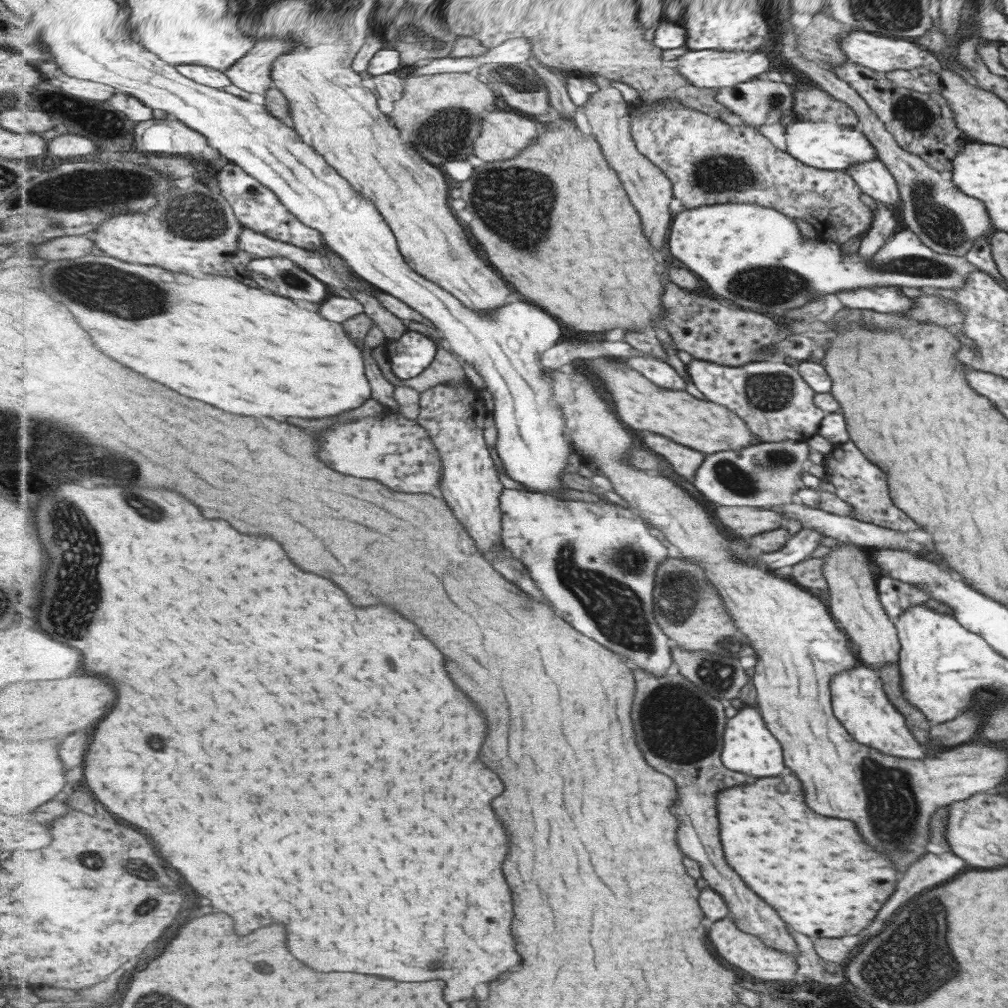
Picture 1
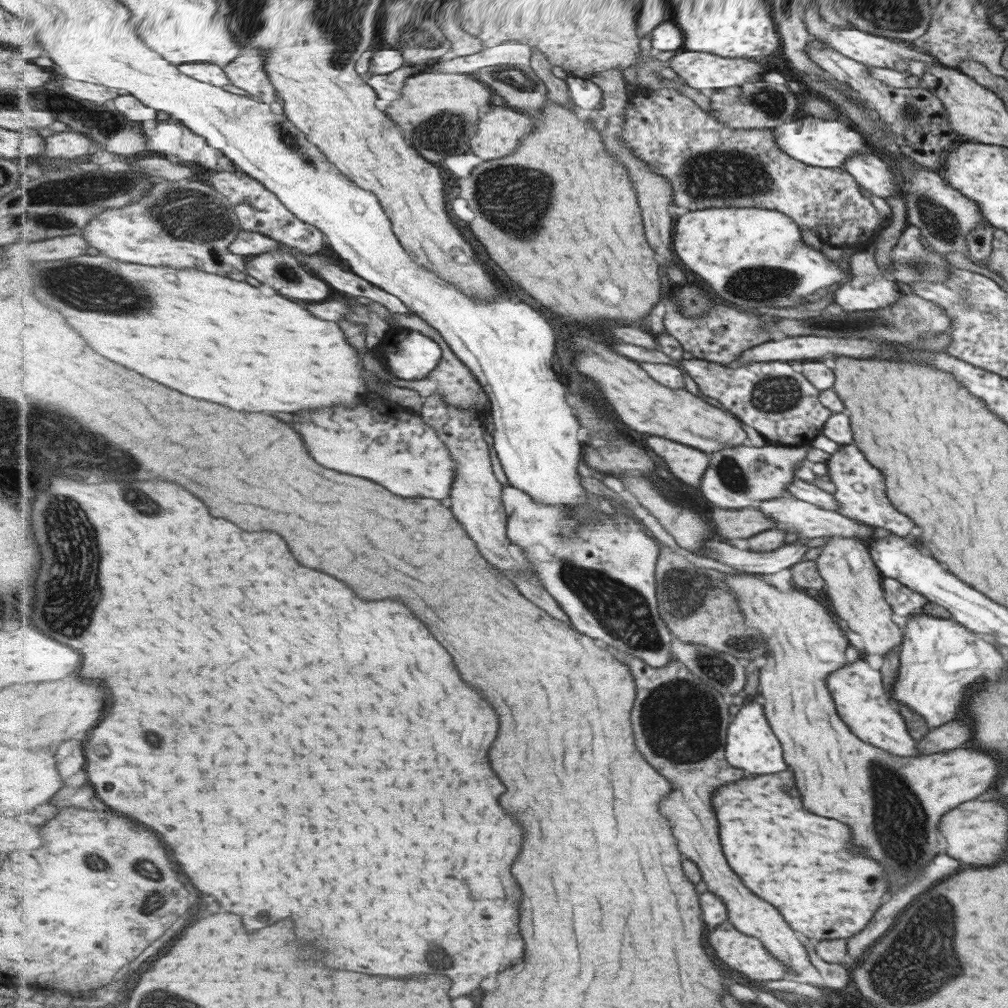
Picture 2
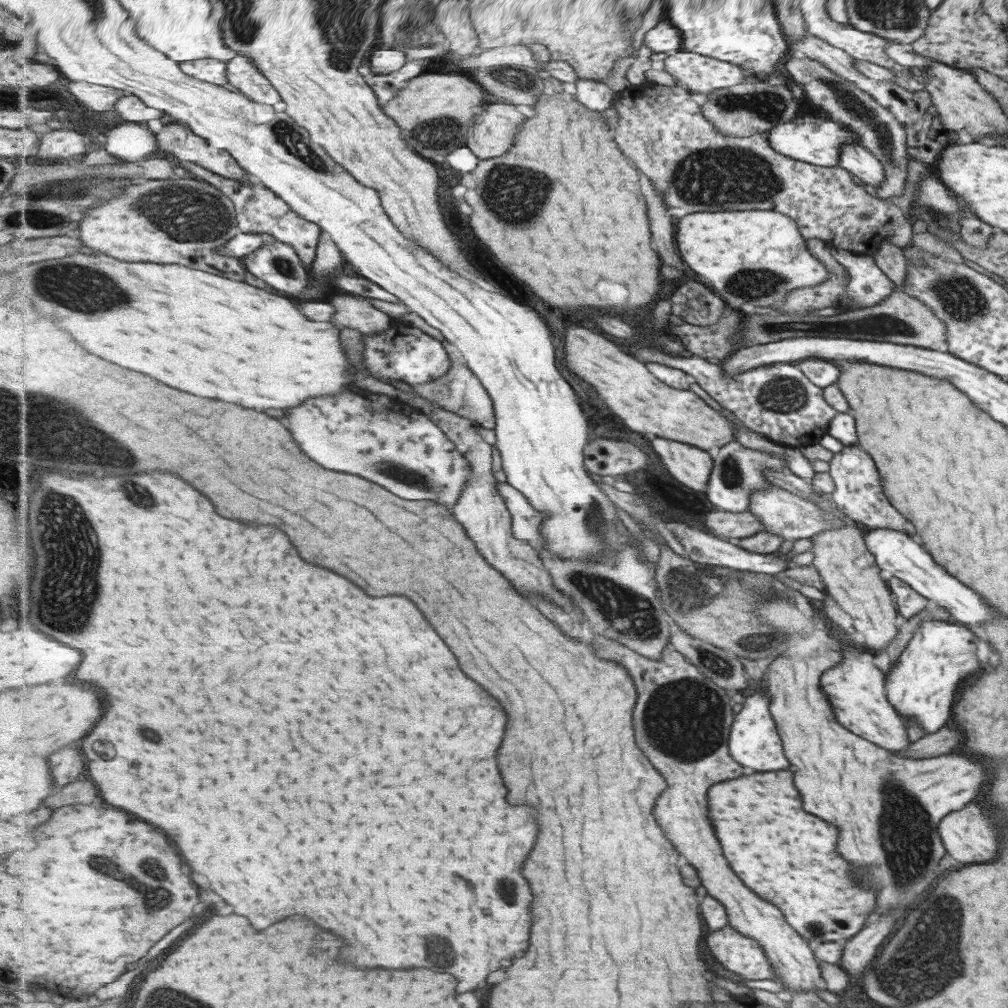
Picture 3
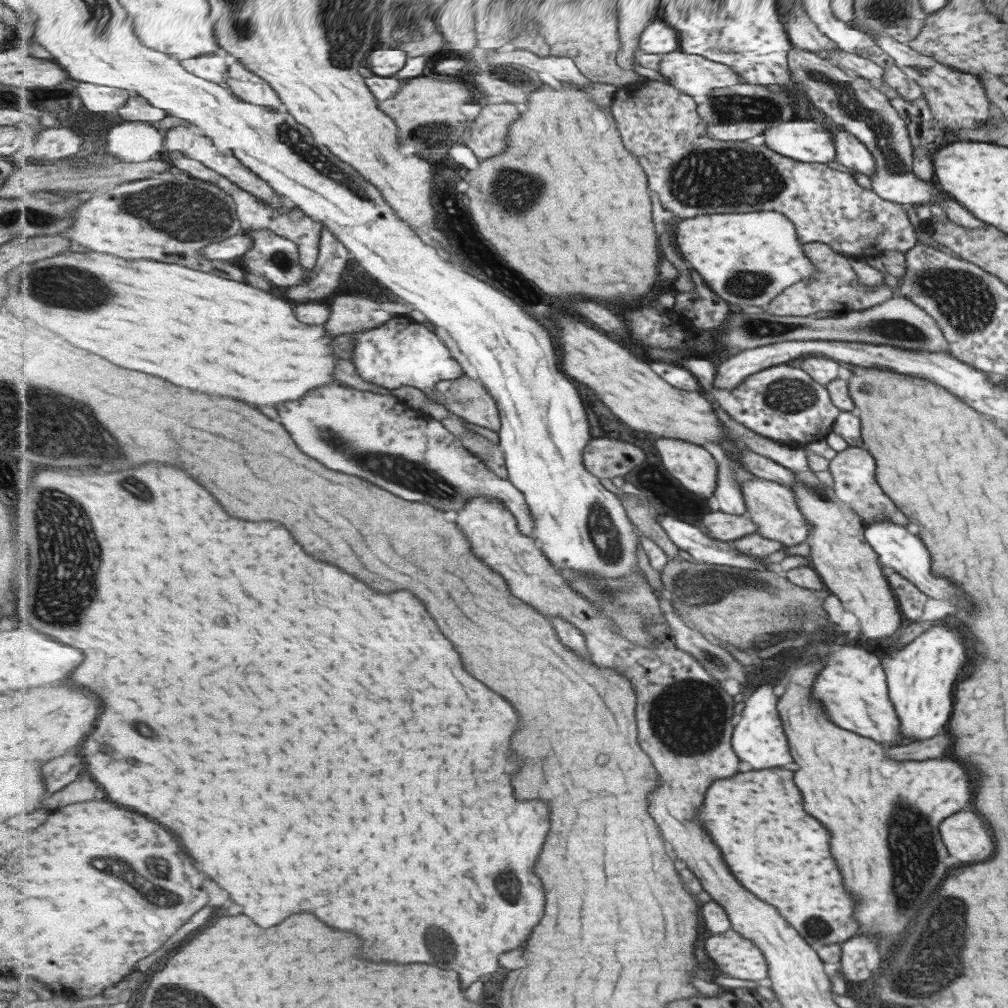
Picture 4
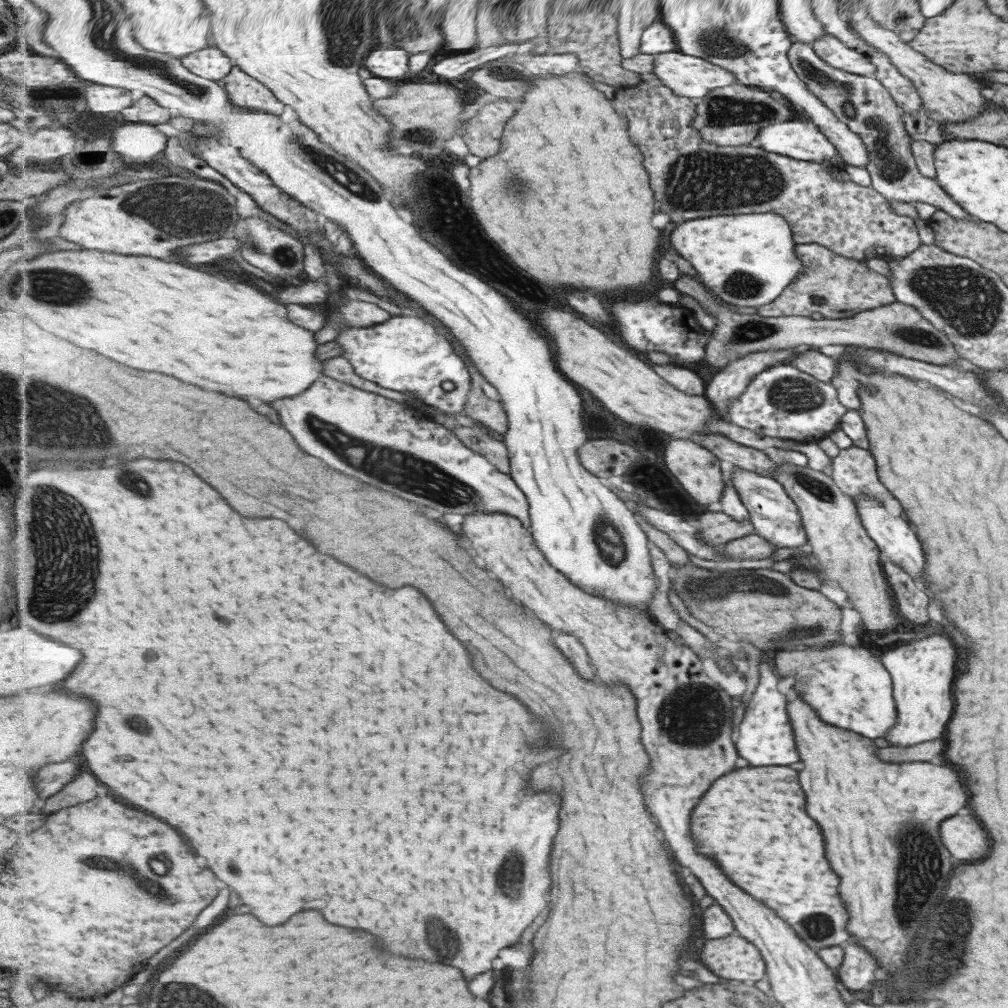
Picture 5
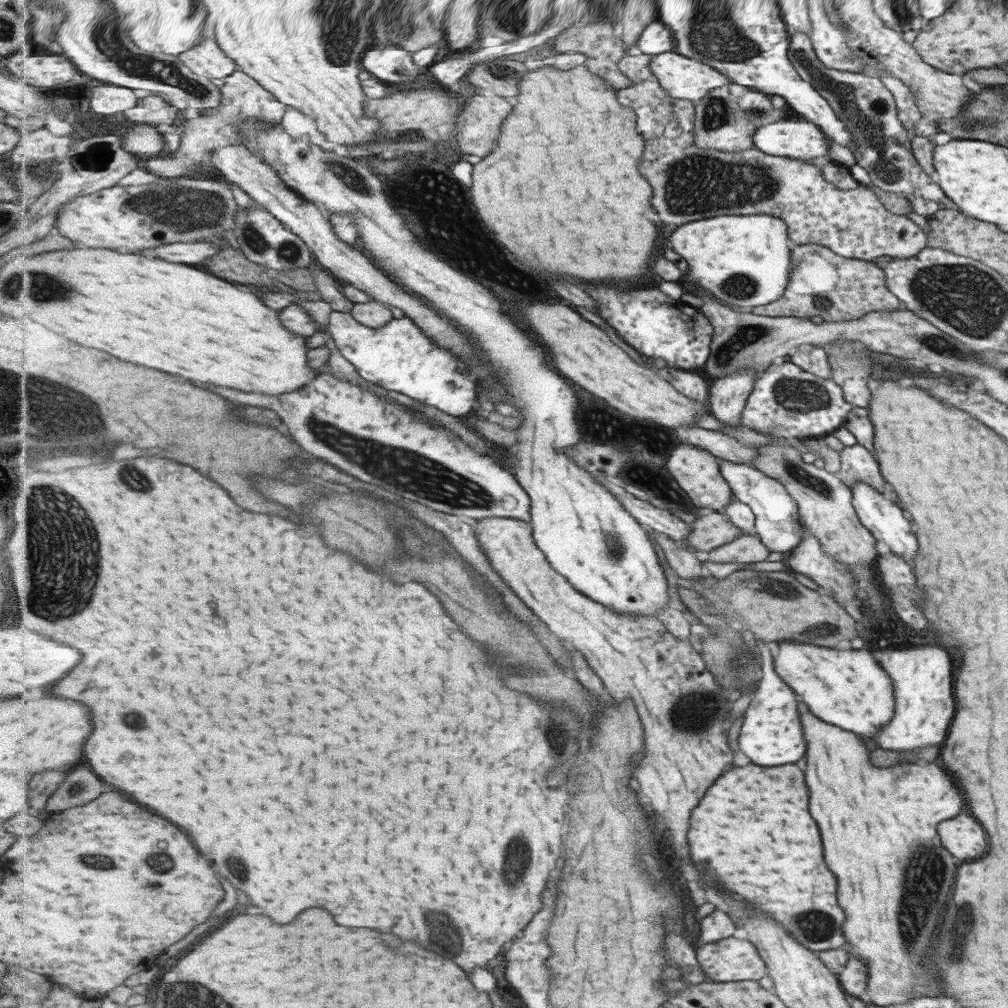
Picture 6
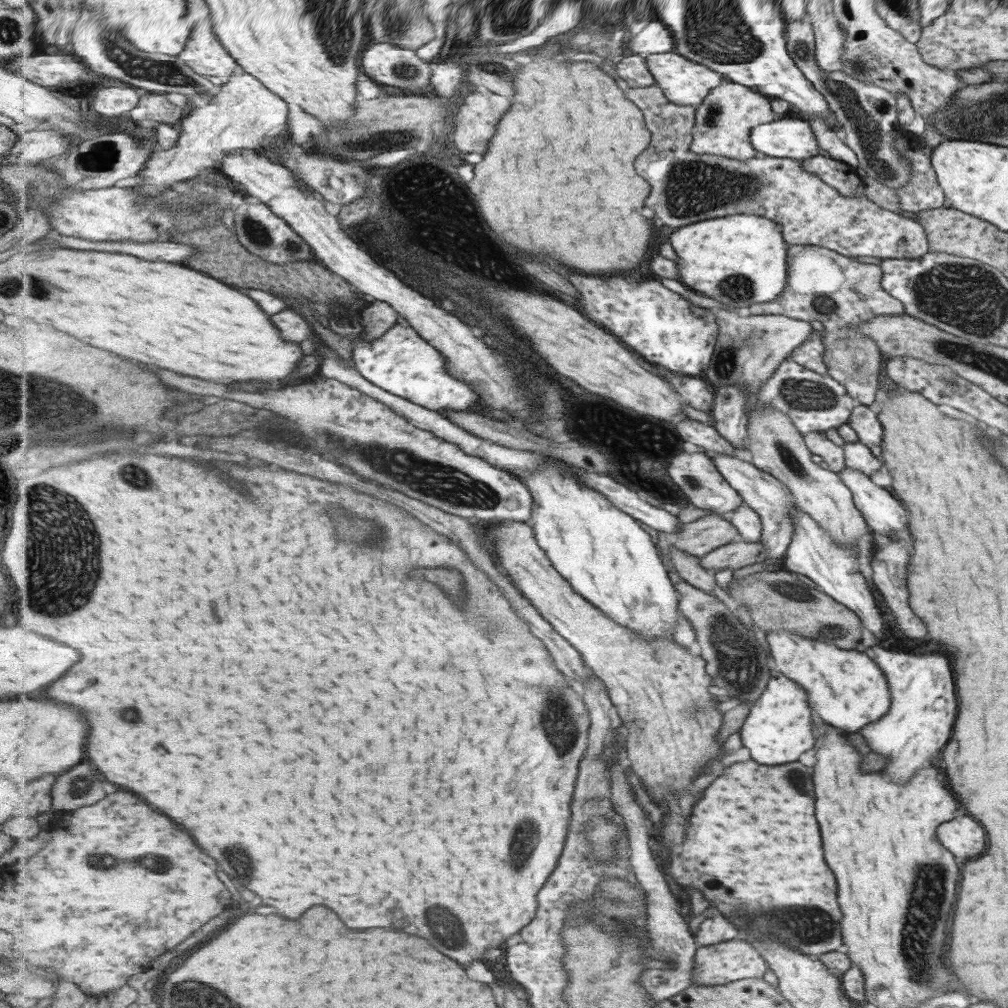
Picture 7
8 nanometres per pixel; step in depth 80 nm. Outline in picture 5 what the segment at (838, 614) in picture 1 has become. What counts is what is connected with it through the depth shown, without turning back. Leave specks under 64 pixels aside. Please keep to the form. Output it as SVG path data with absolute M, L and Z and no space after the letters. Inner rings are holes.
M777 462L772 477L795 503L806 534L806 548L818 561L817 570L821 578L833 580L846 592L865 630L878 634L893 630L897 612L893 612L893 600L887 594L887 584L877 564L877 548L860 518L857 518L856 506L849 496L838 488L830 476L806 466Z

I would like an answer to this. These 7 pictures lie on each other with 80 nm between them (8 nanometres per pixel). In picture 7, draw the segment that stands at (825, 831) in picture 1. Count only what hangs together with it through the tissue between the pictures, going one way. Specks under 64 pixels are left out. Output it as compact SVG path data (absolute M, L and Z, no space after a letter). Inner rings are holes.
M747 760L727 766L723 774L703 790L703 796L697 800L699 804L691 808L685 838L671 852L673 868L669 868L669 872L673 878L670 876L670 880L703 892L705 898L749 938L777 936L778 940L807 955L843 949L842 911L839 912L835 902L835 878L823 862L819 828L813 818L813 800L811 770L799 762L761 766Z

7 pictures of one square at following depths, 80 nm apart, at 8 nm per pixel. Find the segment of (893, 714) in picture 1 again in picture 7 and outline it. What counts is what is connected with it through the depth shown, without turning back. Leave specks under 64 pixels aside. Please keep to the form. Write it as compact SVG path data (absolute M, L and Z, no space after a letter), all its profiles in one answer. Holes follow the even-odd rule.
M787 630L767 632L766 640L769 640L767 644L769 644L771 656L775 658L773 662L775 662L777 670L807 692L807 700L811 700L810 707L814 709L819 718L825 720L826 724L841 729L845 734L859 732L867 727L867 724L877 722L889 712L889 682L877 663L871 662L863 652L841 649L837 645L797 636Z

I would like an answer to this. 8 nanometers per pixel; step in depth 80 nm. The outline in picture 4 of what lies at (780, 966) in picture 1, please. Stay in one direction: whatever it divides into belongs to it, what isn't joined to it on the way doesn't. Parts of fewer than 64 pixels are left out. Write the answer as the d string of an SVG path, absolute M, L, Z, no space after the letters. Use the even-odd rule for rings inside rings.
M733 929L708 937L703 942L707 958L717 970L731 978L765 983L769 975L762 951Z

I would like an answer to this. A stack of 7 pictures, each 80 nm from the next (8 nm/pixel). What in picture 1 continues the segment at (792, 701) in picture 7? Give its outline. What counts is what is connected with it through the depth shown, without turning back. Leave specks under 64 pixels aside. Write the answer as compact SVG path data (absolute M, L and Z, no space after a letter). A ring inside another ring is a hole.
M739 706L735 718L727 720L727 740L723 740L723 764L735 772L749 776L777 776L783 770L781 748L765 728L755 706Z

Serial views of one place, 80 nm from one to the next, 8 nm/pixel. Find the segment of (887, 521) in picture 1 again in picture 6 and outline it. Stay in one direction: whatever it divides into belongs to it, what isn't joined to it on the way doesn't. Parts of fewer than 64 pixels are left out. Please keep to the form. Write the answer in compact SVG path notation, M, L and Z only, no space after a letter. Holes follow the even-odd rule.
M855 443L853 446L844 446L839 454L840 467L835 476L846 487L851 487L857 481L861 481L880 492L881 496L887 500L897 504L898 496L895 496L895 491L891 491L889 483L883 483L884 480L880 472L878 459L870 450Z

